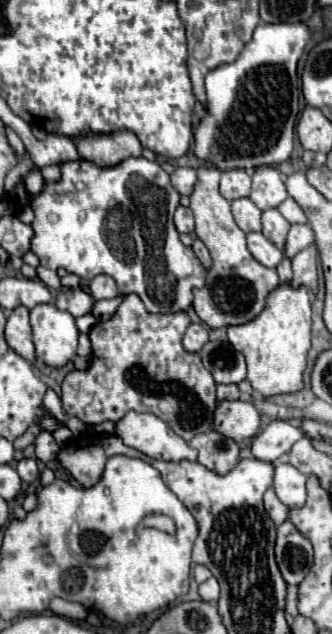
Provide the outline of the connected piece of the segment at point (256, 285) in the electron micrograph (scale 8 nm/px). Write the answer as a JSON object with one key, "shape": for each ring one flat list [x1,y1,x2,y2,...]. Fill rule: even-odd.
{"shape":[[214,167,198,169,198,185,190,195,190,209,196,219,196,235,204,241,212,255,212,267,206,277,206,287,194,291,194,311,212,329,244,325,256,319,264,307,266,297,280,285,276,269,260,265,246,247,246,235,236,225,230,203,218,193,220,171]]}

